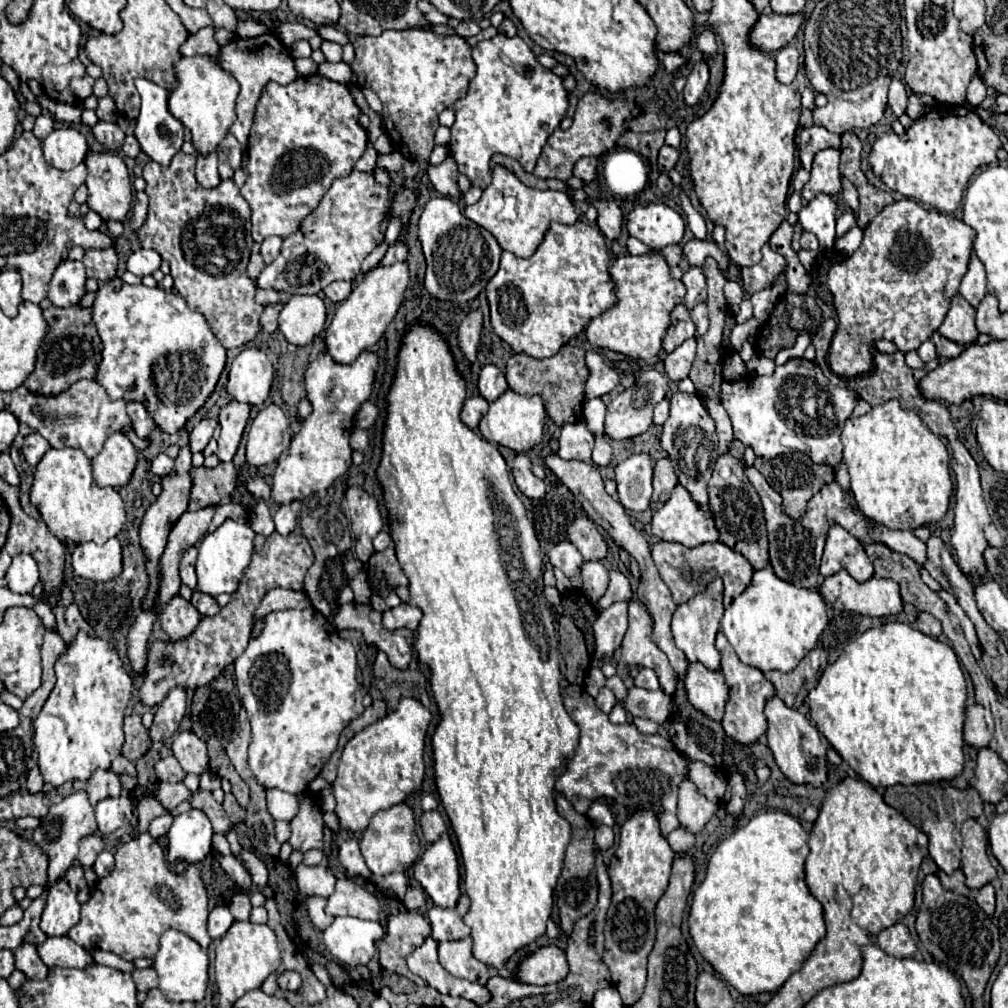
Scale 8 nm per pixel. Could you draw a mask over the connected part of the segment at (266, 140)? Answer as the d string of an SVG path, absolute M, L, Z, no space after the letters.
M319 74L299 76L287 86L273 82L265 86L265 92L257 102L255 122L249 134L247 180L241 188L241 196L253 210L251 234L255 242L263 242L267 236L287 238L291 232L299 230L301 220L319 204L333 180L337 176L347 176L353 170L367 144L367 132L357 122L359 114L361 112L349 88Z

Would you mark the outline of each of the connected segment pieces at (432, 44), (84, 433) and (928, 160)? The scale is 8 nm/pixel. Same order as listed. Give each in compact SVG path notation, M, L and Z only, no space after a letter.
M411 28L405 32L389 30L377 38L359 36L353 42L353 48L355 48L355 60L351 64L351 70L357 76L359 86L371 88L381 98L383 102L381 120L393 148L401 152L405 158L427 162L431 150L435 148L433 136L435 136L435 130L439 128L439 114L445 108L451 108L459 98L465 96L469 80L475 74L475 64L471 58L469 44L459 36L443 36L431 30Z
M79 380L61 396L35 396L33 400L31 392L25 392L25 388L19 386L11 392L9 408L31 430L41 432L41 436L45 436L53 448L81 448L89 458L95 458L101 452L103 442L111 432L125 432L131 426L131 420L125 412L125 402L109 400L105 390L95 380Z
M937 104L931 108L927 114L923 114L917 122L911 124L909 128L909 140L903 141L895 132L887 132L879 138L879 144L873 146L869 154L869 170L879 176L887 188L893 192L903 194L905 198L913 198L917 202L927 204L929 208L935 208L937 212L953 214L957 206L961 204L963 190L971 178L971 174L977 168L983 168L987 164L997 162L997 150L1001 148L999 136L983 124L975 112L967 110L965 106L955 106L955 104Z

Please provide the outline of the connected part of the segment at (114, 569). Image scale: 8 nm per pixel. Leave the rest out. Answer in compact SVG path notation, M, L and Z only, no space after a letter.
M117 538L107 540L103 546L81 542L73 554L71 564L77 576L95 582L107 582L121 572L121 544Z

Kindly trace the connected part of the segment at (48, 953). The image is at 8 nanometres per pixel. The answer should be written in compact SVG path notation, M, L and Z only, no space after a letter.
M67 936L61 938L47 938L43 944L37 946L37 952L41 960L51 966L67 966L67 968L85 968L85 964L91 964L91 954L77 946Z

